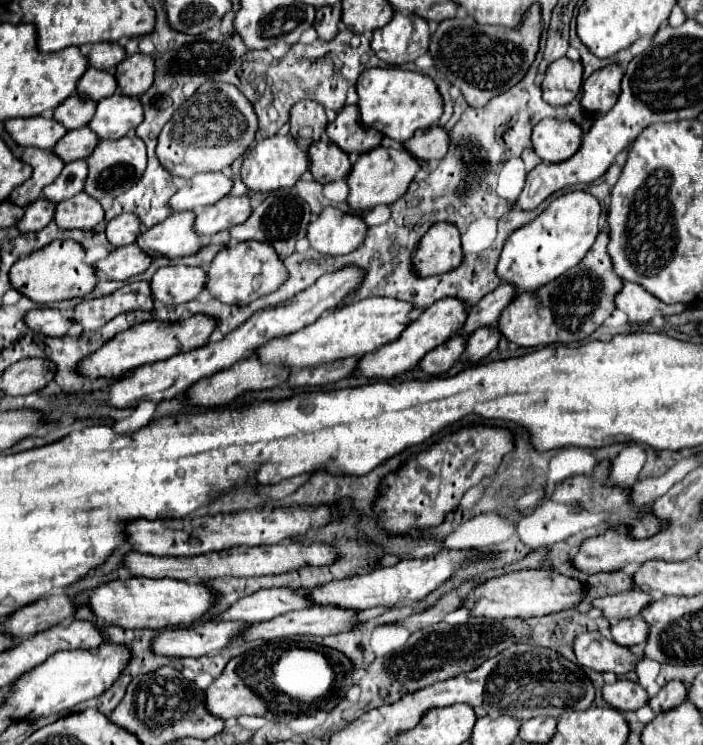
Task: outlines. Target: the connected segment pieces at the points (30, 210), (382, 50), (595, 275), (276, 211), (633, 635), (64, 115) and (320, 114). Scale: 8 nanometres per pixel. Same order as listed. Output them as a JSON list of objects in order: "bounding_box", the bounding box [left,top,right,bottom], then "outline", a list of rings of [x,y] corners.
[{"bounding_box":[17,197,55,233],"outline":[[[39,197],[35,203],[27,205],[23,219],[17,223],[17,229],[27,231],[27,233],[39,231],[53,221],[53,215],[55,215],[55,205],[47,201],[45,197]]]},{"bounding_box":[371,13,431,65],"outline":[[[395,13],[385,27],[373,31],[371,49],[381,61],[389,65],[401,65],[425,55],[429,37],[431,33],[425,19],[419,15]]]},{"bounding_box":[499,233,621,347],"outline":[[[599,233],[585,259],[567,275],[547,283],[535,295],[517,295],[499,317],[499,331],[519,347],[537,347],[551,343],[579,343],[587,339],[615,309],[615,295],[621,289],[621,279],[613,273],[607,253],[609,233]]]},{"bounding_box":[229,193,311,259],"outline":[[[275,193],[275,195],[269,195],[265,201],[261,201],[253,209],[253,213],[249,215],[249,219],[245,223],[239,223],[239,225],[231,227],[229,233],[231,233],[231,237],[235,241],[249,241],[249,239],[253,239],[253,241],[269,243],[281,255],[281,259],[285,259],[287,255],[293,253],[297,239],[305,237],[307,225],[309,225],[309,217],[311,217],[309,207],[299,195]]]},{"bounding_box":[611,617,647,647],"outline":[[[639,617],[621,619],[615,625],[611,625],[611,639],[617,645],[633,647],[633,645],[645,645],[647,639],[647,623]]]},{"bounding_box":[53,95,95,129],"outline":[[[71,95],[53,111],[53,119],[59,121],[65,129],[79,129],[91,121],[91,115],[95,115],[95,101]]]},{"bounding_box":[289,101,327,141],"outline":[[[315,101],[297,103],[291,109],[289,125],[291,125],[291,135],[295,139],[299,139],[299,129],[301,127],[309,127],[311,129],[311,141],[319,141],[319,137],[323,135],[325,127],[327,127],[325,109],[319,107],[319,103],[315,103]]]}]

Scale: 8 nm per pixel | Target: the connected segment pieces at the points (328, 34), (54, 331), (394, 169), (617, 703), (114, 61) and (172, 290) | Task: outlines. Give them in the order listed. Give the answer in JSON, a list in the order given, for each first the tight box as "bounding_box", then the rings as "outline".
[{"bounding_box":[315,5,341,41],"outline":[[[339,5],[317,9],[317,15],[315,15],[315,31],[317,31],[319,39],[323,39],[323,41],[333,39],[337,35],[339,21],[341,21],[341,7]]]},{"bounding_box":[25,307,73,337],"outline":[[[51,307],[31,309],[25,315],[25,323],[27,323],[27,327],[31,327],[31,331],[39,331],[39,333],[51,335],[51,337],[63,337],[67,333],[67,329],[73,325],[73,321],[63,317],[59,309],[51,309]]]},{"bounding_box":[347,147,421,211],"outline":[[[375,147],[375,149],[359,155],[347,175],[347,185],[349,185],[347,203],[349,203],[349,207],[353,211],[367,211],[377,205],[395,203],[399,197],[405,195],[409,183],[413,181],[415,173],[419,169],[421,169],[421,163],[401,147],[389,147],[389,149]]]},{"bounding_box":[601,681,649,711],"outline":[[[617,681],[613,685],[605,685],[601,693],[603,699],[619,711],[637,711],[649,701],[645,689],[633,681]]]},{"bounding_box":[87,43,125,71],"outline":[[[93,43],[87,55],[87,61],[89,61],[89,67],[101,69],[101,71],[113,71],[123,57],[125,57],[125,49],[117,43]]]},{"bounding_box":[151,265,207,305],"outline":[[[169,265],[157,269],[151,279],[151,293],[155,303],[163,305],[181,305],[193,301],[205,289],[207,275],[201,267]]]}]

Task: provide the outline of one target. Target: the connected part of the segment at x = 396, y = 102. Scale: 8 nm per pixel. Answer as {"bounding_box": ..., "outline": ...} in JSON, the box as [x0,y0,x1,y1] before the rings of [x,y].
{"bounding_box":[357,67,443,141],"outline":[[[395,67],[387,69],[367,69],[357,79],[357,95],[359,95],[359,113],[361,121],[367,127],[373,127],[381,131],[385,137],[391,137],[393,141],[407,141],[415,135],[417,129],[431,127],[439,121],[443,113],[443,101],[437,91],[437,85],[431,77],[403,71]]]}

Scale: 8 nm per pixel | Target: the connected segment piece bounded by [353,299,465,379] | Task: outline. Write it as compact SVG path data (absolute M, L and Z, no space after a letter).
M441 299L439 303L433 303L415 321L409 323L409 327L403 331L403 335L399 339L379 347L379 351L373 351L373 353L367 353L365 357L361 357L353 375L363 375L369 379L371 377L391 379L395 375L415 369L425 353L429 353L437 345L445 343L453 333L457 333L455 329L459 329L459 325L463 325L463 319L465 319L465 307L463 307L463 303L459 303L459 299Z

